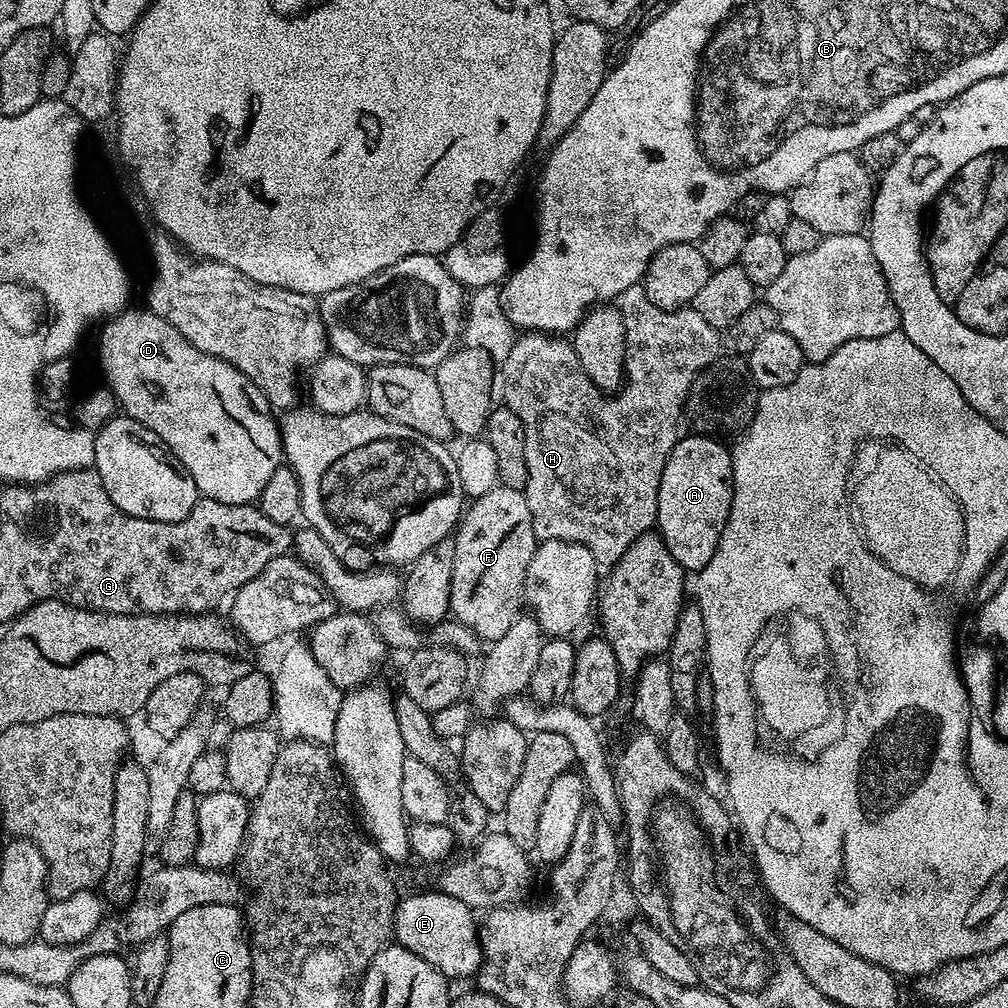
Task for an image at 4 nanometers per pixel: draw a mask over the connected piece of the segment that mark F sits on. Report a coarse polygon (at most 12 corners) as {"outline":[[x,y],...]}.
{"outline":[[497,486],[455,529],[451,615],[482,642],[522,615],[530,506]]}

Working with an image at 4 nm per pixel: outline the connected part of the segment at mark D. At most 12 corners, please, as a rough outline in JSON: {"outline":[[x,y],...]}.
{"outline":[[147,307],[100,332],[103,383],[201,497],[259,501],[267,398]]}

